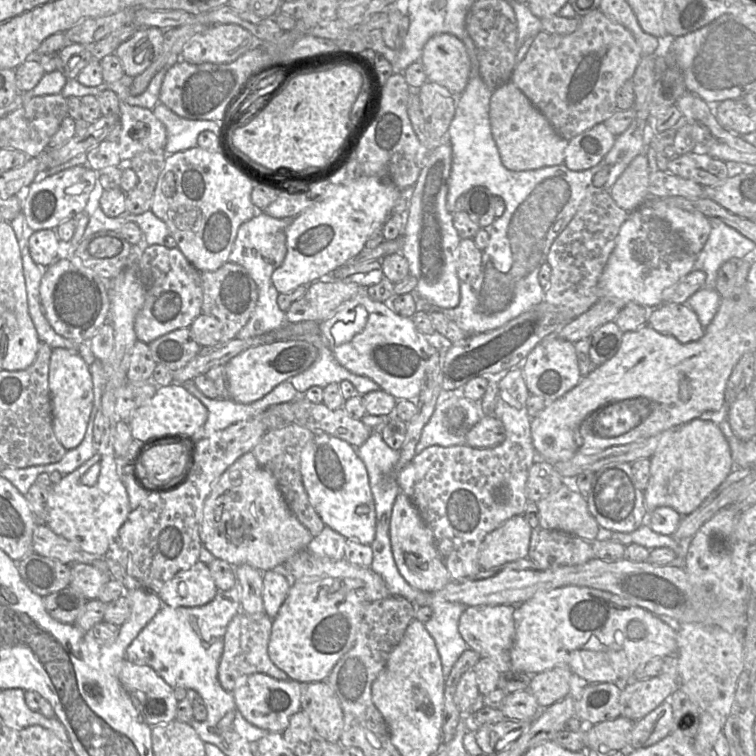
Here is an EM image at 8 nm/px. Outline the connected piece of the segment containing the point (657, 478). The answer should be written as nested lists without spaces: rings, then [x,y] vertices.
[[[696,418],[658,434],[658,446],[650,458],[650,478],[644,490],[644,503],[648,514],[659,507],[669,507],[681,516],[694,512],[734,469],[731,450],[719,425],[712,420]]]

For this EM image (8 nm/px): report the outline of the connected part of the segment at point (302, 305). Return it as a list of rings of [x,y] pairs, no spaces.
[[[332,276],[321,277],[308,286],[303,297],[292,303],[286,311],[286,323],[325,320],[344,302],[363,294],[365,289]]]

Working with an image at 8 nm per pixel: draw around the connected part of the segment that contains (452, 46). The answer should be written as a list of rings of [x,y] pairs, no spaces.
[[[454,35],[431,37],[423,48],[420,62],[430,83],[455,97],[464,91],[470,59],[465,45]]]

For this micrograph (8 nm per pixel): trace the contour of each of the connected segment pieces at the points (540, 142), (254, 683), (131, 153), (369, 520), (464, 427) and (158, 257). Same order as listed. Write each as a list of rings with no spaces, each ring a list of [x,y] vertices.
[[[512,82],[493,90],[489,120],[501,162],[508,170],[533,170],[563,163],[568,141],[555,132],[545,116]]]
[[[255,673],[246,677],[232,694],[238,710],[249,723],[270,732],[282,733],[291,717],[301,710],[304,685],[307,683],[292,679],[278,680],[267,674]]]
[[[121,102],[120,121],[119,146],[124,164],[139,153],[164,150],[167,131],[151,109]]]
[[[315,433],[314,439],[302,451],[301,475],[309,501],[325,526],[332,528],[348,540],[356,540],[361,544],[371,545],[376,535],[375,505],[367,469],[359,458],[356,448],[334,436]]]
[[[462,388],[442,390],[430,420],[422,429],[416,454],[434,445],[465,445],[468,432],[482,417],[479,403],[465,397]]]
[[[149,245],[139,256],[139,272],[145,291],[143,306],[134,321],[134,331],[139,341],[149,344],[173,330],[189,328],[202,313],[201,272],[188,261],[179,248]]]

